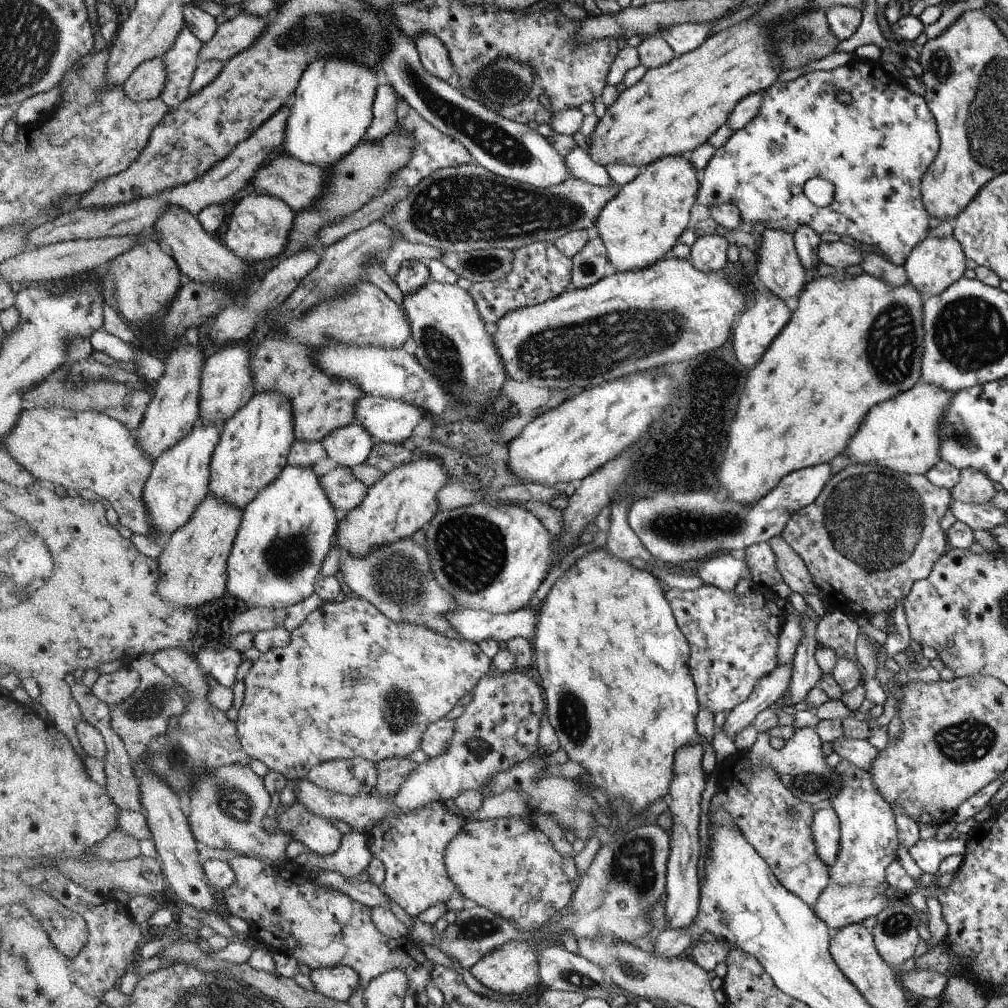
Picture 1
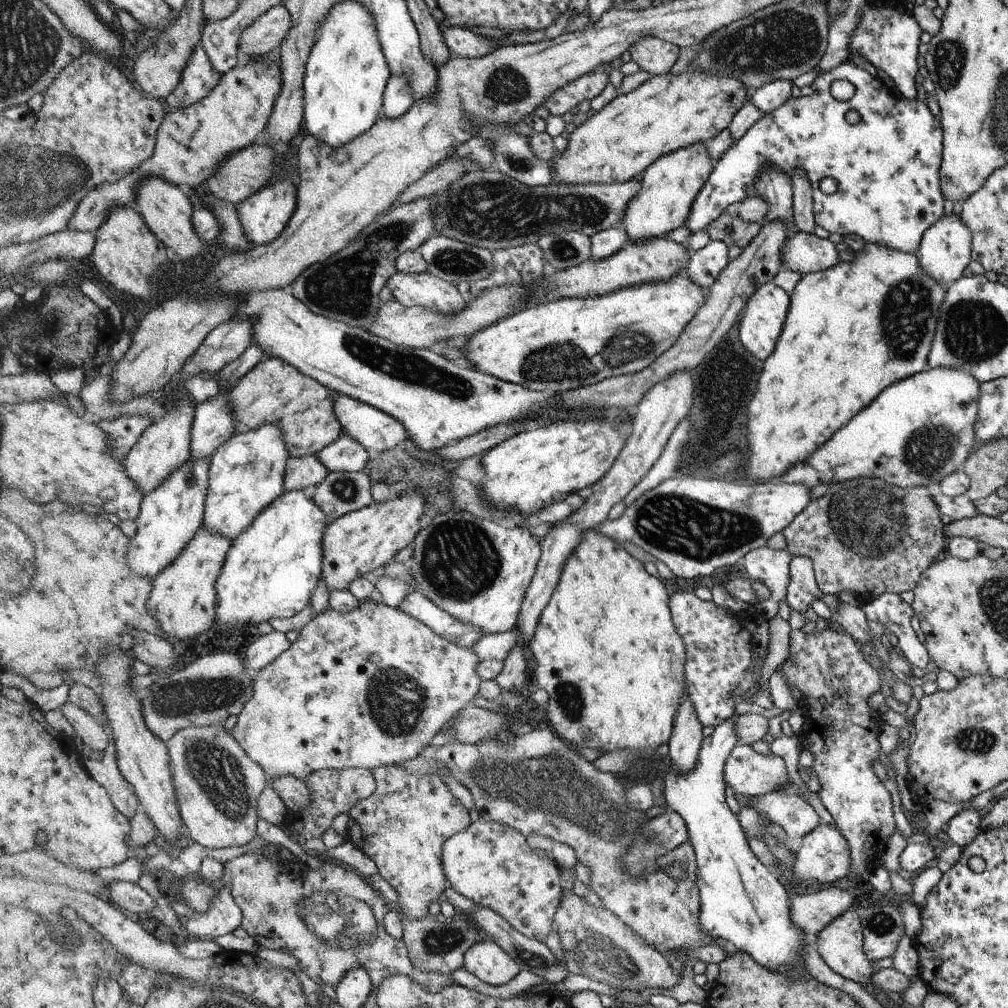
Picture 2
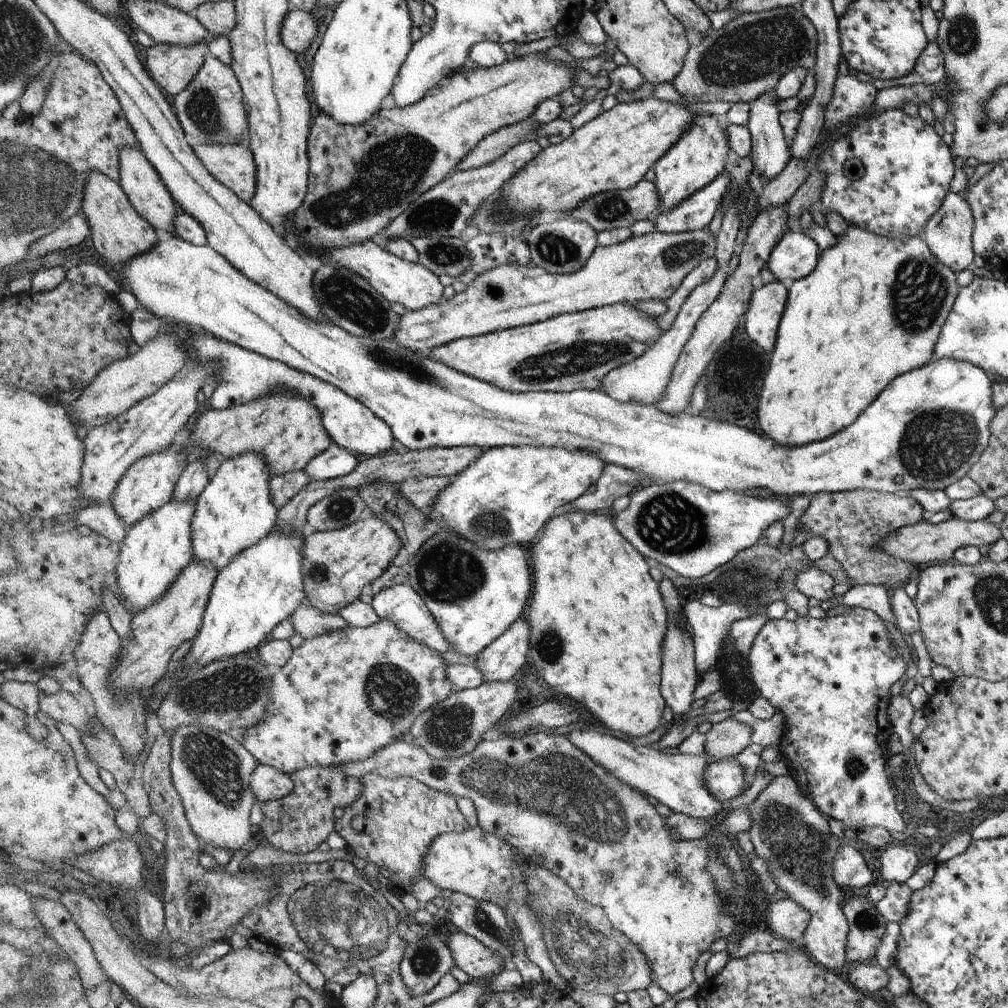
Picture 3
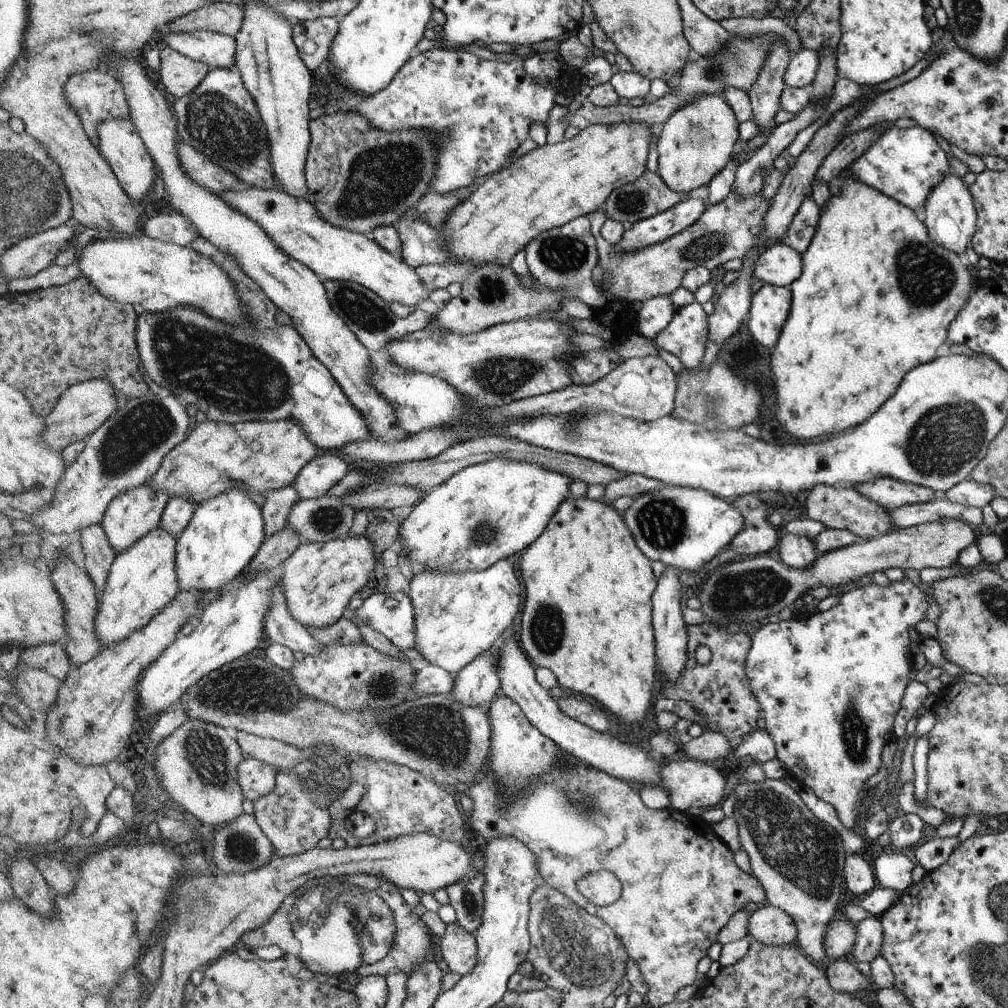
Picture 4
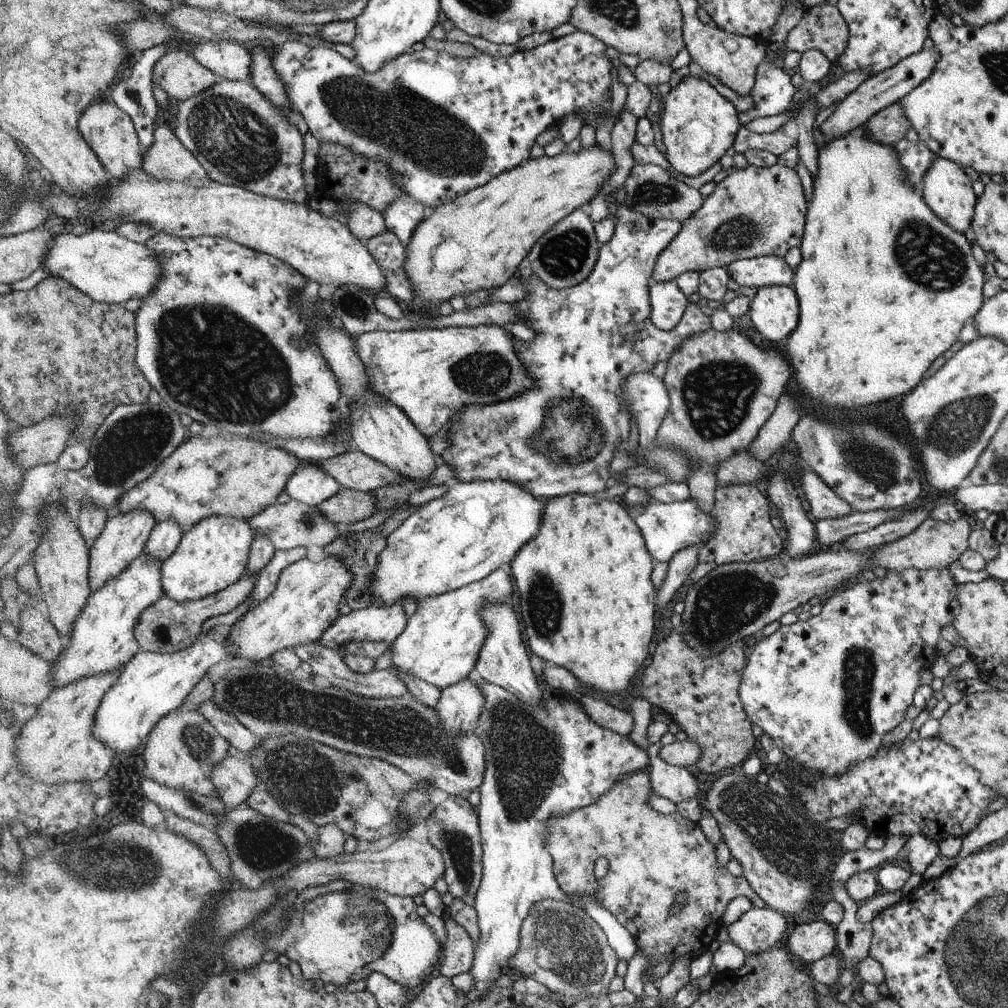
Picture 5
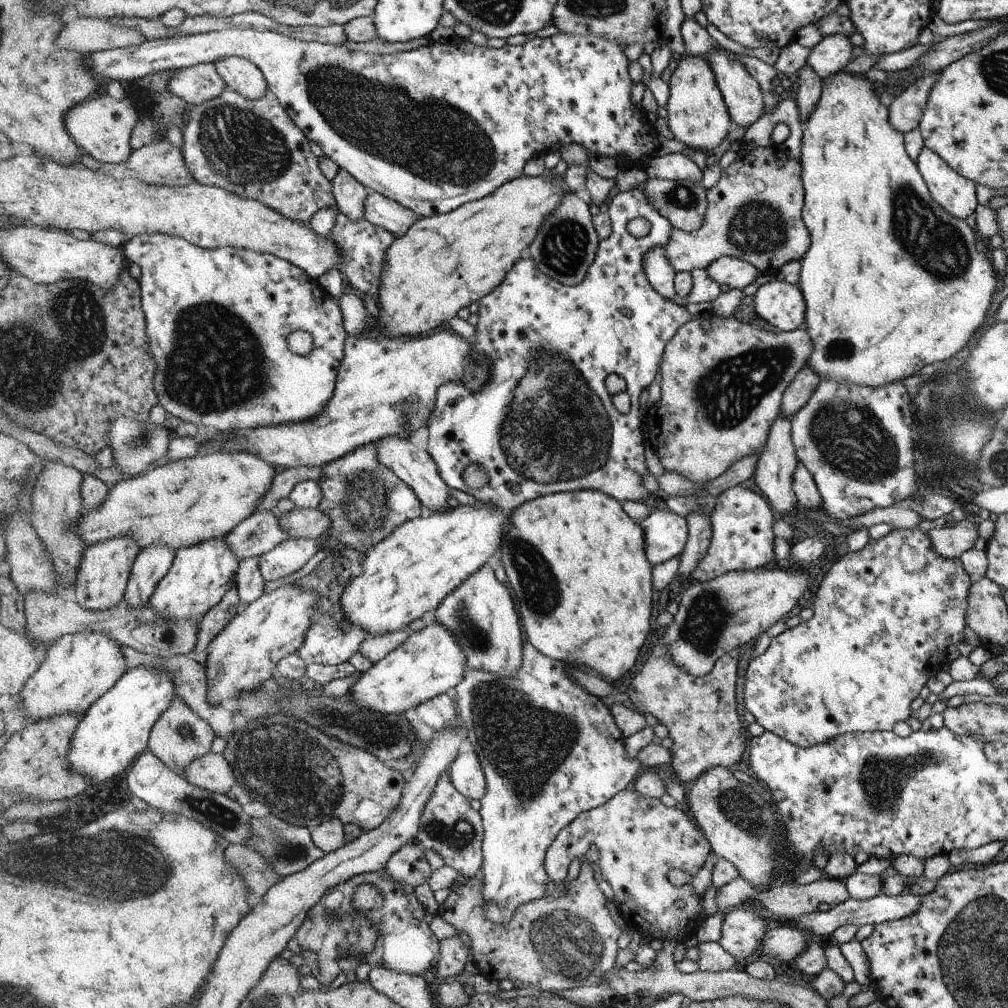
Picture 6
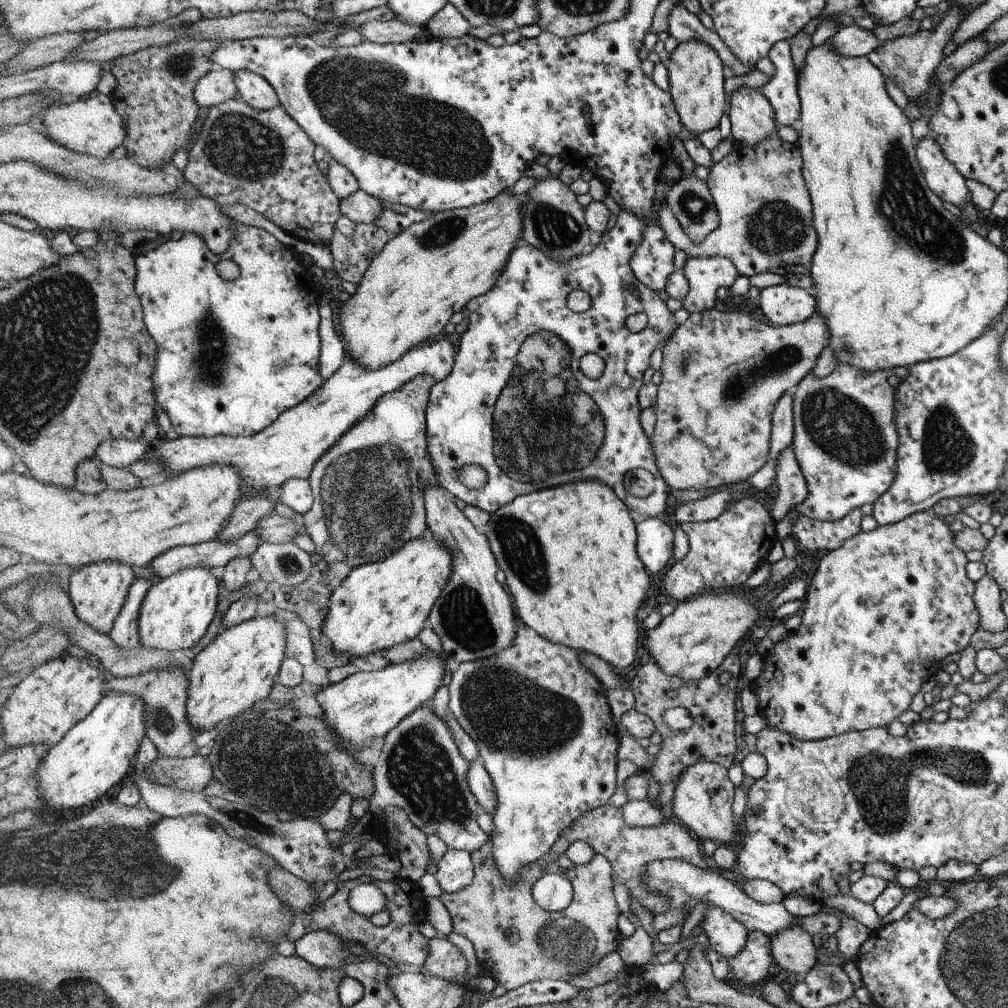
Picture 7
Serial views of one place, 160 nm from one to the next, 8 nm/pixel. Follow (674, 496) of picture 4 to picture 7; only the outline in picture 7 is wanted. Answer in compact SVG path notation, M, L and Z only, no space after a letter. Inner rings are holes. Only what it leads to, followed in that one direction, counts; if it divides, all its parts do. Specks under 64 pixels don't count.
M646 517L638 523L637 550L649 573L660 572L668 566L674 552L672 538L675 538L675 532L660 518Z

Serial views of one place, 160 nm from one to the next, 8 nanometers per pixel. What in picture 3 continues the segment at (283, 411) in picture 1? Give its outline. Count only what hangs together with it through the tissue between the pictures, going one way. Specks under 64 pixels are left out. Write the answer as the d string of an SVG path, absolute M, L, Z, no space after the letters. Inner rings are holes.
M244 453L222 462L197 502L193 522L195 559L220 572L232 559L271 533L279 510L271 499L270 478L263 455Z

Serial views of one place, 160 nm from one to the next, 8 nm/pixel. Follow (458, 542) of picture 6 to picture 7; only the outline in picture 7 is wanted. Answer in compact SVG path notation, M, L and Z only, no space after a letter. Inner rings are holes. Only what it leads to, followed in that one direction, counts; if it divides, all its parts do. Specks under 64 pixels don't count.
M427 532L383 561L354 567L331 592L322 634L337 653L351 660L412 641L427 626L427 618L451 576L452 559L447 547Z

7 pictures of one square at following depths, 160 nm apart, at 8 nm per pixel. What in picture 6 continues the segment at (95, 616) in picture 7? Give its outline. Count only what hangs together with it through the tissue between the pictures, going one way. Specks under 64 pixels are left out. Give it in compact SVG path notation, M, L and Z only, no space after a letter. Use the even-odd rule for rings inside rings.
M118 537L87 548L79 568L73 597L91 611L107 611L115 609L127 596L127 590L135 562L142 548L132 537Z

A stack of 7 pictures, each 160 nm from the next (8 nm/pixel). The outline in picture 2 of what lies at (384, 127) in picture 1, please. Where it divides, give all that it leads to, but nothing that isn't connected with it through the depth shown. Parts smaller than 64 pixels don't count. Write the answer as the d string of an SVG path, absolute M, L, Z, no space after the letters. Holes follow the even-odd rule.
M391 75L383 98L382 117L398 118L416 102L411 80L404 75Z

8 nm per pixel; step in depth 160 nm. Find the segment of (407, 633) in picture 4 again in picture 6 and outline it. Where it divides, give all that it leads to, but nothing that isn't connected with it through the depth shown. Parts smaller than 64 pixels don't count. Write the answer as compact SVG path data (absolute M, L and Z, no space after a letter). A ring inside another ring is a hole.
M348 621L341 626L312 623L297 655L307 664L339 665L359 650L359 644L370 636Z

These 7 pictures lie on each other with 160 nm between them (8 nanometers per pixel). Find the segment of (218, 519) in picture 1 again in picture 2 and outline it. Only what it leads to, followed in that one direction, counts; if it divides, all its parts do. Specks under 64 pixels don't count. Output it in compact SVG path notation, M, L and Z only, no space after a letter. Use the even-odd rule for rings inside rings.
M204 526L183 556L154 580L155 589L148 606L168 637L185 642L188 638L202 636L204 632L212 632L217 599L215 582L226 564L231 544L229 539L214 534Z

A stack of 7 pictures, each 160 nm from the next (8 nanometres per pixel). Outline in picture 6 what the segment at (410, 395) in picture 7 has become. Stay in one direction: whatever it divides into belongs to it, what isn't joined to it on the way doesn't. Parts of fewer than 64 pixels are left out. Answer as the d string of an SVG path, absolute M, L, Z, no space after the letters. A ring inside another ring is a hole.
M374 443L359 446L350 454L323 466L323 477L319 478L323 498L317 506L320 512L329 516L330 526L324 534L339 545L360 550L365 554L373 547L390 537L400 526L424 514L422 503L418 495L403 481L390 467L380 462L377 458L377 448Z

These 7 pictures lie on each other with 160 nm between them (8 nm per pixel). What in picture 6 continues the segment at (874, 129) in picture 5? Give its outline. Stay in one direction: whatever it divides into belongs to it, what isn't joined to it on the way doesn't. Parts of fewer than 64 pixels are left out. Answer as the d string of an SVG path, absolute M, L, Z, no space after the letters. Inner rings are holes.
M940 72L922 75L908 85L900 95L889 99L889 118L892 126L902 134L914 130L923 120L925 107Z

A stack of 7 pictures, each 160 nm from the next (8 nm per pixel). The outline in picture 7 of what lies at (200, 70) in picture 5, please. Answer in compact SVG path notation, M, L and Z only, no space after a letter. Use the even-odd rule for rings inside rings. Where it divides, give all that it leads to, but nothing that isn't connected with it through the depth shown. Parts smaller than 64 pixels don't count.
M213 68L198 85L196 96L200 106L211 109L224 101L238 96L234 82L234 72L222 68Z

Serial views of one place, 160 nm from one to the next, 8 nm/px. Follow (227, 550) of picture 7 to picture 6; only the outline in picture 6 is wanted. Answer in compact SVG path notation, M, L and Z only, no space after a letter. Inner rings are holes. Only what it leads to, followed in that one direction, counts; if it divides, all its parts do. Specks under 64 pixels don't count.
M258 511L236 525L223 541L240 562L270 552L278 543L290 538L279 527L279 513Z

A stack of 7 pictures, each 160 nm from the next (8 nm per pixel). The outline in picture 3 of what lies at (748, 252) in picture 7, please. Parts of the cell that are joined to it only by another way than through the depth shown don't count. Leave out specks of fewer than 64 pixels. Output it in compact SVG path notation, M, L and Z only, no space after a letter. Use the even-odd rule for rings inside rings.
M700 229L685 233L661 233L654 231L639 237L630 237L624 242L602 246L597 245L588 262L575 273L557 275L532 264L518 266L507 264L497 266L488 272L478 275L462 293L456 293L451 299L442 300L422 310L408 311L400 317L395 336L398 342L412 352L427 354L437 346L456 341L459 338L493 333L504 329L529 325L564 313L579 313L618 303L638 303L649 299L665 301L675 294L676 289L686 280L688 273L702 261L707 261L716 254L718 240L708 229Z

